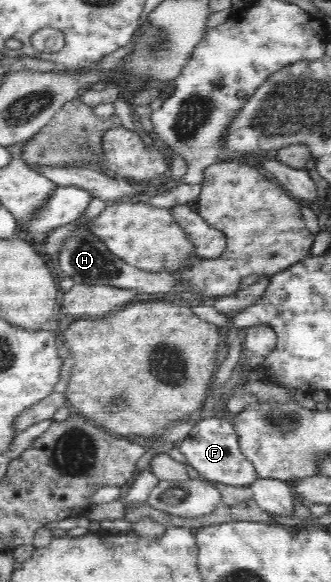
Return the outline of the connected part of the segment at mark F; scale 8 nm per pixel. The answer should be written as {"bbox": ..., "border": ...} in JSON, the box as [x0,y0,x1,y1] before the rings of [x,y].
{"bbox":[178,415,259,487],"border":[[[205,415],[192,427],[188,436],[180,441],[178,448],[187,460],[186,463],[193,466],[200,473],[200,477],[212,483],[251,487],[256,480],[259,480],[255,466],[240,450],[236,429],[229,417],[222,419],[213,415]]]}

